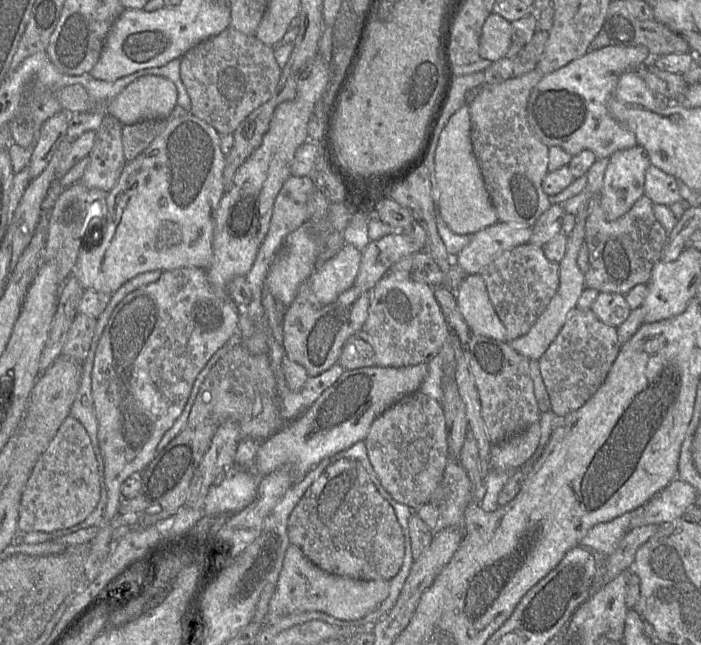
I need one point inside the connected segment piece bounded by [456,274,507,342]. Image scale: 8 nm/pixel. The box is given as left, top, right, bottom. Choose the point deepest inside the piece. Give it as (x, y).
(473, 302)

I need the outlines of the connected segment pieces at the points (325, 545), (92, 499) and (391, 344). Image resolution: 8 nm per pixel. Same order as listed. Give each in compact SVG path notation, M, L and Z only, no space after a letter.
M341 458L328 465L306 490L288 519L290 544L298 546L320 569L360 580L390 580L404 558L404 536L394 508L379 493L364 466L357 460Z
M68 415L37 460L23 490L18 529L24 533L53 532L81 523L100 499L97 460L84 426Z
M386 273L370 293L363 330L371 337L376 366L407 367L428 363L451 333L434 297L433 287Z

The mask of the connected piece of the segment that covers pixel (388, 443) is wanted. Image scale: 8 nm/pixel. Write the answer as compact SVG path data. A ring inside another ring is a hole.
M420 391L404 396L373 421L364 442L382 486L394 500L414 510L430 501L449 459L441 403Z

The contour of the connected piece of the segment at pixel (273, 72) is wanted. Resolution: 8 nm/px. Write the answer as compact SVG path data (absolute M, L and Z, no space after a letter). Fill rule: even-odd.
M231 26L218 35L198 43L180 60L181 78L192 104L190 113L214 127L220 135L232 134L253 110L272 97L282 71L271 46L265 45L256 35L244 34Z

